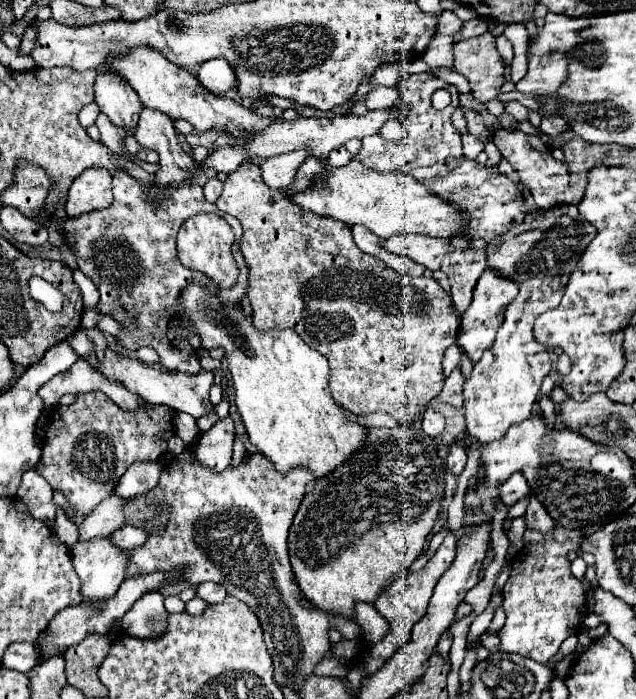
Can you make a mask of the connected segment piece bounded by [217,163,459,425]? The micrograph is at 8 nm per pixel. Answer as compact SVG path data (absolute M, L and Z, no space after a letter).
M241 163L239 169L233 171L227 177L227 181L223 183L223 193L217 199L217 207L221 211L237 217L241 221L241 225L243 225L243 237L241 237L239 245L241 245L241 253L243 253L243 257L247 261L247 267L249 267L247 297L249 297L249 303L251 303L251 309L253 309L255 327L261 329L261 331L271 331L275 327L293 327L309 347L323 353L327 357L327 361L329 361L331 394L339 405L343 405L343 409L347 409L347 411L351 411L355 415L385 411L385 413L393 415L399 421L399 425L411 425L417 419L417 405L427 403L427 401L431 401L433 397L439 395L439 391L443 387L443 381L445 381L441 359L443 359L445 349L455 345L455 341L457 341L459 321L457 321L457 315L453 313L451 297L445 293L445 289L439 285L439 281L433 279L433 277L425 277L425 275L421 275L421 277L407 277L405 275L403 277L397 271L389 269L379 257L363 253L353 241L351 227L343 225L341 221L319 217L315 213L303 211L297 205L291 205L291 201L287 201L285 197L281 197L279 191L269 189L265 185L265 181L261 179L261 167L257 163Z

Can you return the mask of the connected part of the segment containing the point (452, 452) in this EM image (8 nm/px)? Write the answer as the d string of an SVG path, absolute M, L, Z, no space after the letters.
M453 443L451 449L449 449L449 455L447 455L447 467L451 469L451 473L455 477L459 477L461 471L463 471L463 467L465 467L465 463L467 463L465 449L459 443Z

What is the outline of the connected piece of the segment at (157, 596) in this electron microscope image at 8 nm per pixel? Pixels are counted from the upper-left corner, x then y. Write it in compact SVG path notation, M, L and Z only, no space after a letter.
M151 591L137 599L121 619L125 631L133 637L159 637L167 627L167 611L163 607L163 599L165 597L159 591Z

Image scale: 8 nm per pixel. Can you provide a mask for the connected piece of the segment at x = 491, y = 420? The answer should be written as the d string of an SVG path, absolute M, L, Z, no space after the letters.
M531 277L521 283L521 291L505 311L505 321L497 331L495 343L473 365L471 375L463 383L467 433L479 443L499 441L511 425L519 425L531 417L543 377L551 371L547 349L533 337L535 319L559 305L563 289L559 277Z

